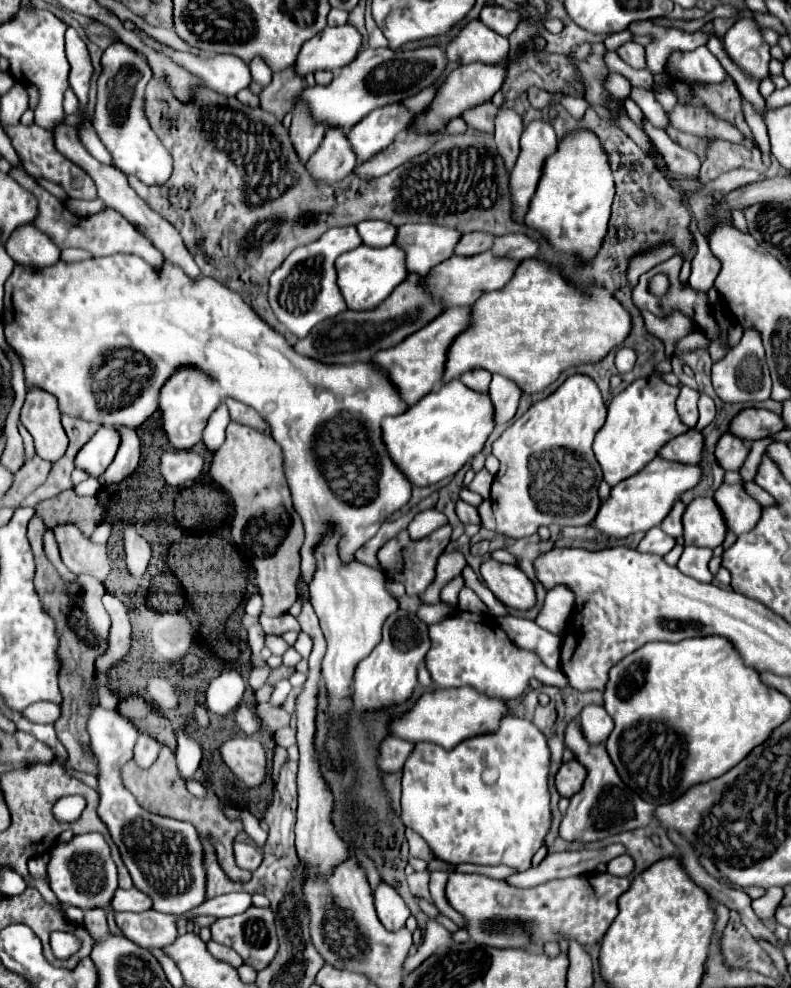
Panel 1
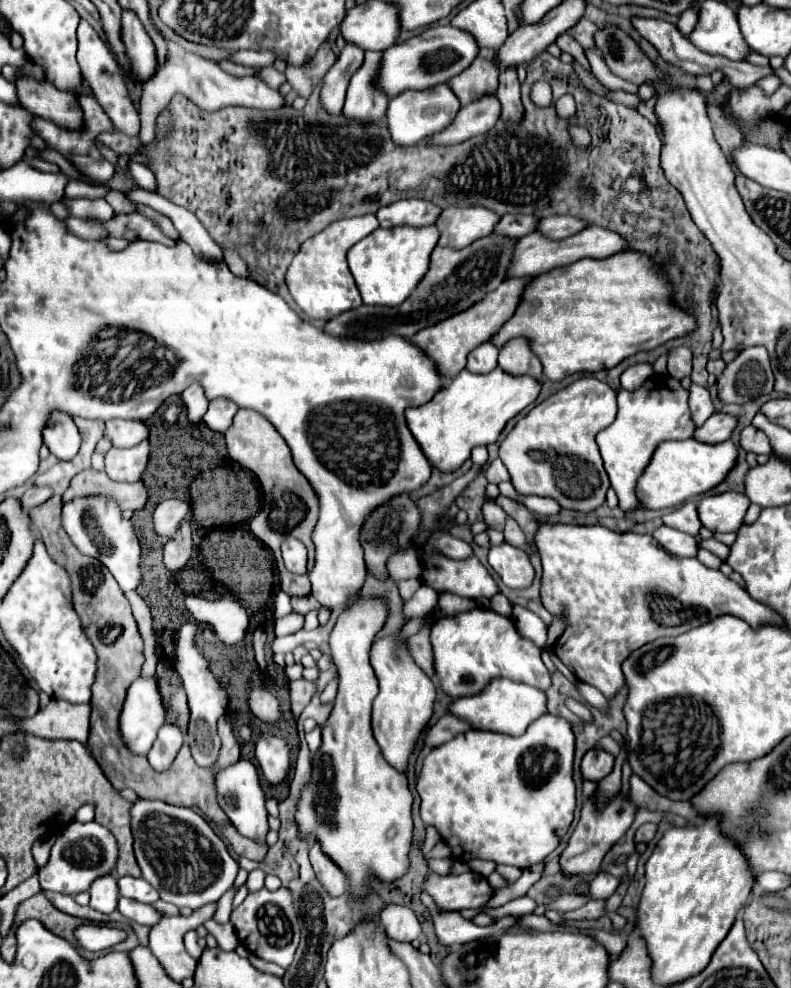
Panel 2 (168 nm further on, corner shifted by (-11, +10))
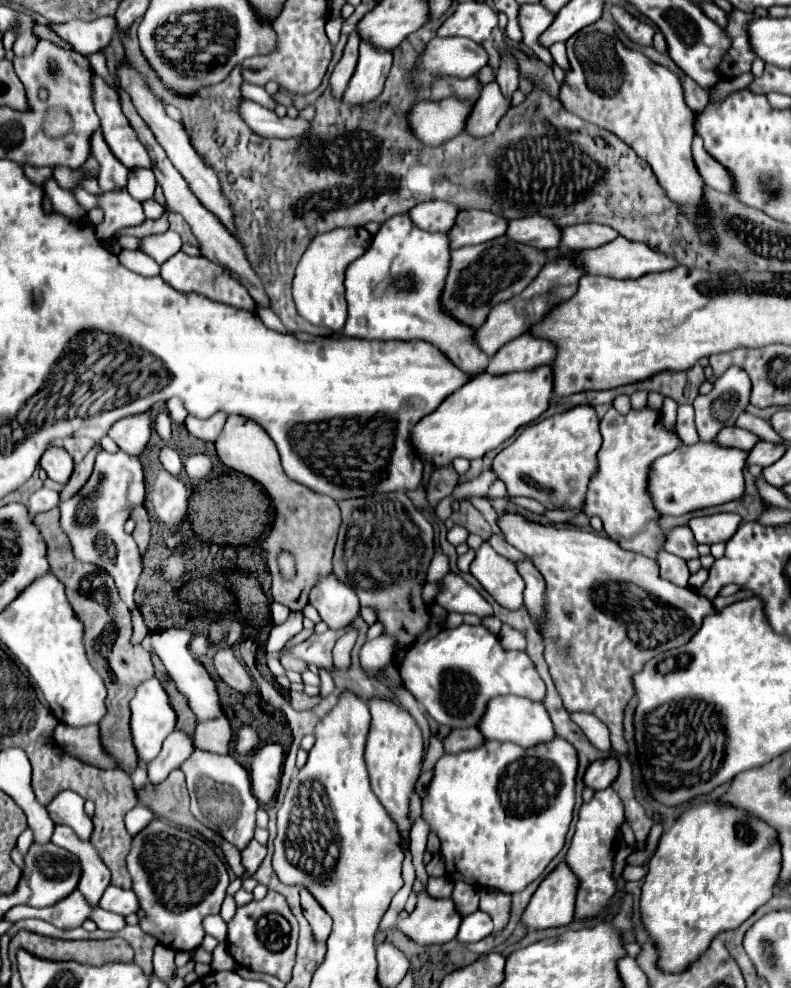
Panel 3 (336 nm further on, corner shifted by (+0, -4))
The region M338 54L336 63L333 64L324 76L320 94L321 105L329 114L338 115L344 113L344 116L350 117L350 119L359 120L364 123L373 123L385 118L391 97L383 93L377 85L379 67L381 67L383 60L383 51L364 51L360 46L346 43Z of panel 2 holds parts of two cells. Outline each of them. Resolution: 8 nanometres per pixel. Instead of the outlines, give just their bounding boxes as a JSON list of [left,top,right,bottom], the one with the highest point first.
[[320,43,365,115],[343,51,391,123]]

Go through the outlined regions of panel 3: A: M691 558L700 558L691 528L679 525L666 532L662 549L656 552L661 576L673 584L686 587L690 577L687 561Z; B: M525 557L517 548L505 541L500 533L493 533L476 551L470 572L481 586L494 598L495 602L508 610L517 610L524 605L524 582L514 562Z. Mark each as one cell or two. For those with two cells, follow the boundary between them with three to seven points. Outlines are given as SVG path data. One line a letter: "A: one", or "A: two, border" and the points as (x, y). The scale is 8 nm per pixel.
A: two, border (662, 549), (681, 556), (686, 561)
B: two, border (486, 540), (500, 555), (503, 555), (513, 563)

